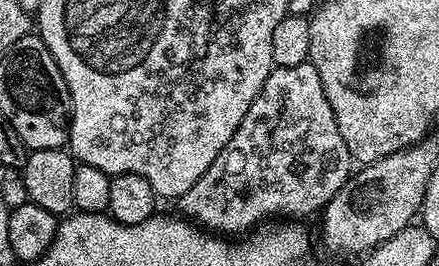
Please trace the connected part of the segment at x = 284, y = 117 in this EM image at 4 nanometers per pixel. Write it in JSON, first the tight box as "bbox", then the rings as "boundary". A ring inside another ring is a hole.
{"bbox":[176,60,352,236],"boundary":[[[307,60],[292,68],[275,66],[271,70],[268,80],[264,80],[264,88],[260,88],[256,100],[252,100],[252,108],[248,108],[248,116],[244,116],[244,120],[240,120],[240,128],[236,128],[232,140],[228,140],[228,144],[220,152],[220,156],[216,156],[216,160],[212,160],[212,168],[208,168],[208,172],[204,172],[204,176],[200,176],[200,180],[196,180],[196,184],[192,184],[192,188],[188,188],[188,192],[184,192],[184,196],[177,199],[176,206],[182,209],[179,210],[181,217],[193,222],[196,226],[201,226],[204,230],[219,236],[242,236],[261,227],[267,220],[273,219],[270,218],[273,214],[286,214],[282,216],[293,216],[298,220],[306,220],[302,218],[308,217],[309,214],[317,215],[329,204],[332,196],[336,196],[340,192],[342,185],[350,181],[352,177],[350,166],[352,167],[350,150],[344,144],[344,136],[340,136],[340,128],[336,124],[332,104],[328,104],[328,96],[324,96],[324,84],[320,84],[320,76],[314,65]]]}

